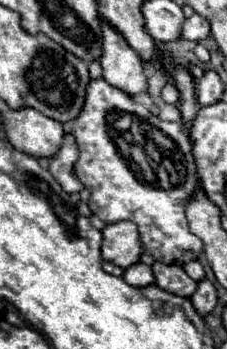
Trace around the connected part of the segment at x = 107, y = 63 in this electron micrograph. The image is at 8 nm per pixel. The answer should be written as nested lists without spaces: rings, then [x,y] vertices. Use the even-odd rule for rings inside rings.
[[[105,21],[103,27],[103,77],[109,85],[125,91],[125,95],[141,95],[147,91],[147,77],[143,73],[143,63],[137,53],[127,45],[127,41],[111,29]]]

